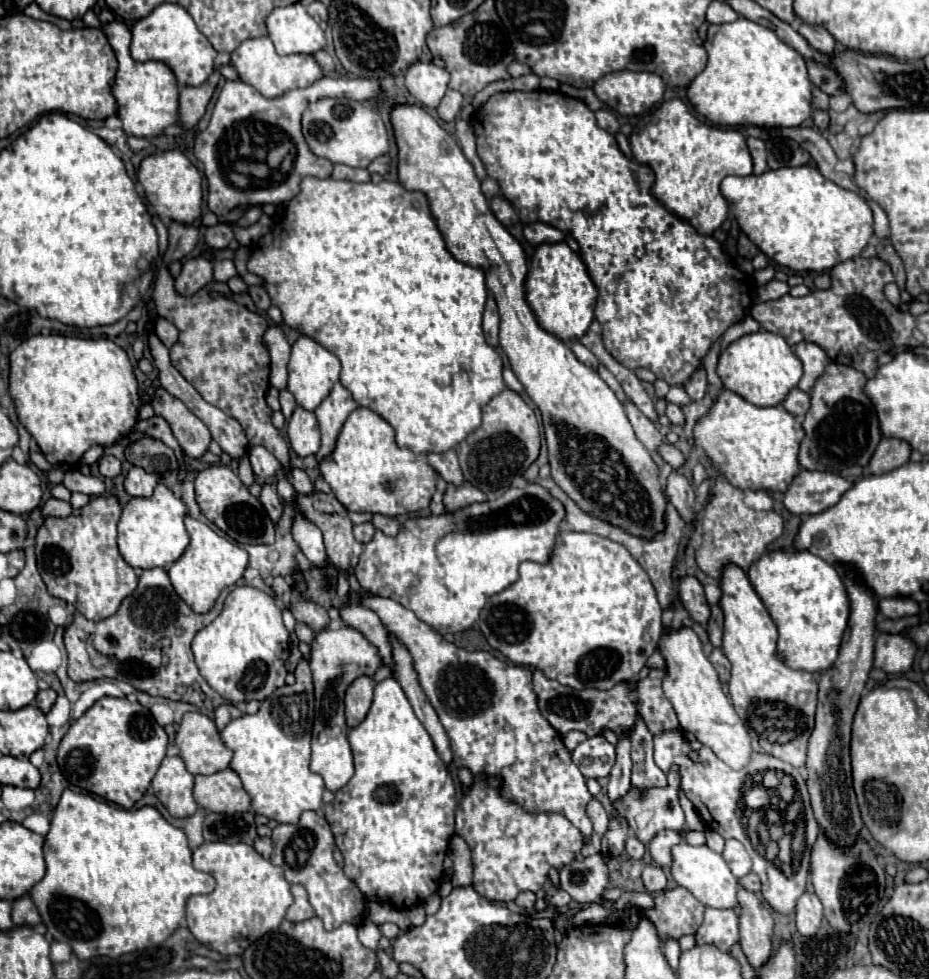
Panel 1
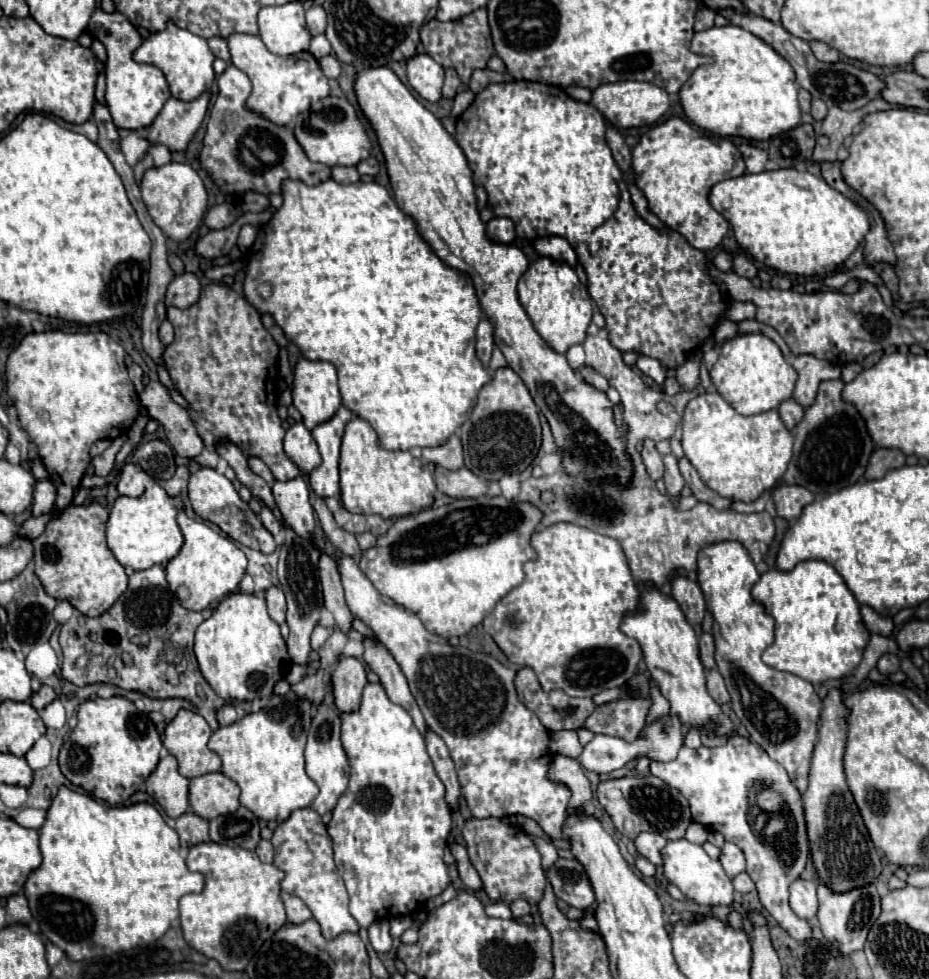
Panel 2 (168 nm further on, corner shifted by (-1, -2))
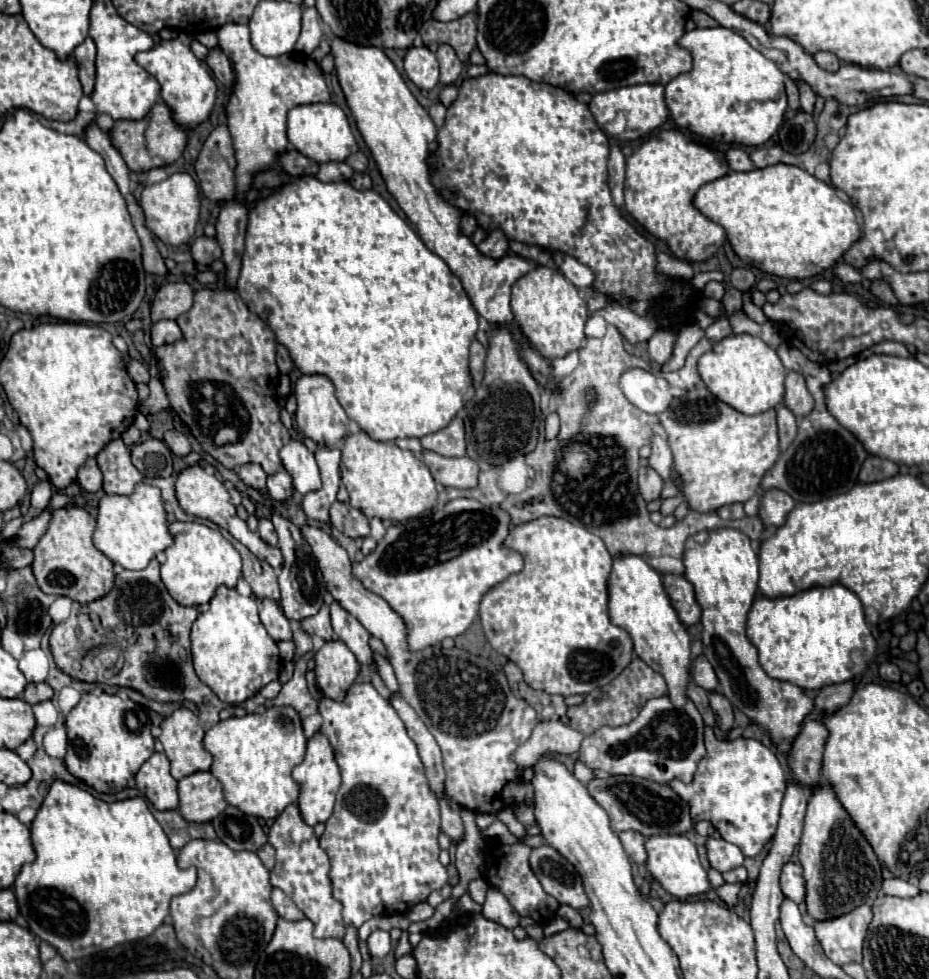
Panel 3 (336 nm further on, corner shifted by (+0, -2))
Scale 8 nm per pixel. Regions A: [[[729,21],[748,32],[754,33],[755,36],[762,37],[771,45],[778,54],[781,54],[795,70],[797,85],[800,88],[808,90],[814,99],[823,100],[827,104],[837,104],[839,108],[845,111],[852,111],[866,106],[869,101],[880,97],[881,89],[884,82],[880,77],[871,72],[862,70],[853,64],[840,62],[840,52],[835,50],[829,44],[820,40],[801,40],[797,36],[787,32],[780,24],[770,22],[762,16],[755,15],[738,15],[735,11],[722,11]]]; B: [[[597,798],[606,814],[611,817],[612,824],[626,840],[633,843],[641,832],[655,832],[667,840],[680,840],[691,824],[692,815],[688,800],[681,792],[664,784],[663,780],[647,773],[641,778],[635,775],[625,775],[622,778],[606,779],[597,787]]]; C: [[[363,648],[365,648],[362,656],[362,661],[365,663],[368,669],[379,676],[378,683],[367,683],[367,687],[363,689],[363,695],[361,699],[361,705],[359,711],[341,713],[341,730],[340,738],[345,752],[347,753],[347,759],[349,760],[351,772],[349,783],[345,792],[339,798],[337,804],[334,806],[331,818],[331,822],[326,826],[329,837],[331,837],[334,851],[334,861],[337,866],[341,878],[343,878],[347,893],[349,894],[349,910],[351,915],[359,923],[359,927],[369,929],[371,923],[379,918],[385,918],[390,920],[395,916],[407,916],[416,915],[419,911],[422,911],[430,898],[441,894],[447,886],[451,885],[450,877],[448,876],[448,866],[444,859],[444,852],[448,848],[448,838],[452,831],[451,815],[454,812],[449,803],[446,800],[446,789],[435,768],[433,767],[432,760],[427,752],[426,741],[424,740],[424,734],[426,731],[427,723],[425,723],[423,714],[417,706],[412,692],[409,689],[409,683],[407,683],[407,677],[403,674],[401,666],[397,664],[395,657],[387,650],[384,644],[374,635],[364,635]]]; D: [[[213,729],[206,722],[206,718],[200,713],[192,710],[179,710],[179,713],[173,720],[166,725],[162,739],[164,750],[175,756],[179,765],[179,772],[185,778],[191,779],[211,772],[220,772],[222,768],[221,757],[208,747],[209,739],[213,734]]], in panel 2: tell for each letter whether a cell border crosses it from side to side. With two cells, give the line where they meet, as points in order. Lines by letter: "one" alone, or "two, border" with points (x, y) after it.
A: two, border (808, 41), (807, 43), (812, 53), (819, 60), (828, 62), (838, 61)
B: one
C: two, border (379, 680), (385, 688), (386, 695), (410, 715), (414, 725), (423, 735)
D: one

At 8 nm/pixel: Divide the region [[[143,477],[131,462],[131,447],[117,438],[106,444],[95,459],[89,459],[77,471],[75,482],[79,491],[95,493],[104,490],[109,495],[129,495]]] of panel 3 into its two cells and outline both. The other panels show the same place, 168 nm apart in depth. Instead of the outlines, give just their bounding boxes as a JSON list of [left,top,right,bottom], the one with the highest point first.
[[95,437,143,495],[75,459,103,493]]

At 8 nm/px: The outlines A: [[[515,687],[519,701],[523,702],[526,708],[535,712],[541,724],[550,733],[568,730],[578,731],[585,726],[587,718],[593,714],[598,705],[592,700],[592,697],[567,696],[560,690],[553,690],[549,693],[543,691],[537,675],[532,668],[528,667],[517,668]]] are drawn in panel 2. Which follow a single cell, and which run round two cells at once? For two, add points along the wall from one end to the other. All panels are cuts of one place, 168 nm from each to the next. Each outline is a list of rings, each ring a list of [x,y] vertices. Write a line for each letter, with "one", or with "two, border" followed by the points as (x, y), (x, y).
A: one

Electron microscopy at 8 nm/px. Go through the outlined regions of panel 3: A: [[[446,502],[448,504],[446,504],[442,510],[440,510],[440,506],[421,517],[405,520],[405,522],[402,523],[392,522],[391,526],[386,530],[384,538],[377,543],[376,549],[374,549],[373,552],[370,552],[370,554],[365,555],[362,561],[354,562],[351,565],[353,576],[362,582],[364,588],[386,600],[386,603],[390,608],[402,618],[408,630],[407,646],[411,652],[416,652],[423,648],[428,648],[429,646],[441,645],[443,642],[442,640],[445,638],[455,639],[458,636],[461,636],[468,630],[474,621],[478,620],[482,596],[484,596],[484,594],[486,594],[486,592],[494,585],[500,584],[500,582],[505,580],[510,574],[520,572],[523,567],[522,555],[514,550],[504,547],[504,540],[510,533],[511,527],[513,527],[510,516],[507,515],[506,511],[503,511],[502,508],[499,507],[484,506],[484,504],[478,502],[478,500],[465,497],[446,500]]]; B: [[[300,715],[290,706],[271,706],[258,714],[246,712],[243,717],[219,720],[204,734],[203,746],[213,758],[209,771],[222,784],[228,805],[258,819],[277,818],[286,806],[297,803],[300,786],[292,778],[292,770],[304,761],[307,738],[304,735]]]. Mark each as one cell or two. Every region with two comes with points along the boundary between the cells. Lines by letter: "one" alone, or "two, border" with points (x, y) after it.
A: one
B: one

